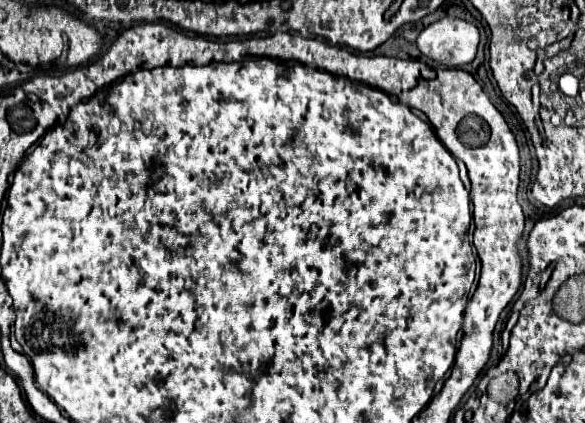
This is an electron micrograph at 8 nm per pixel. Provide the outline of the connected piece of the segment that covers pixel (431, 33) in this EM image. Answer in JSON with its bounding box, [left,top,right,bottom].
[418,18,480,68]

